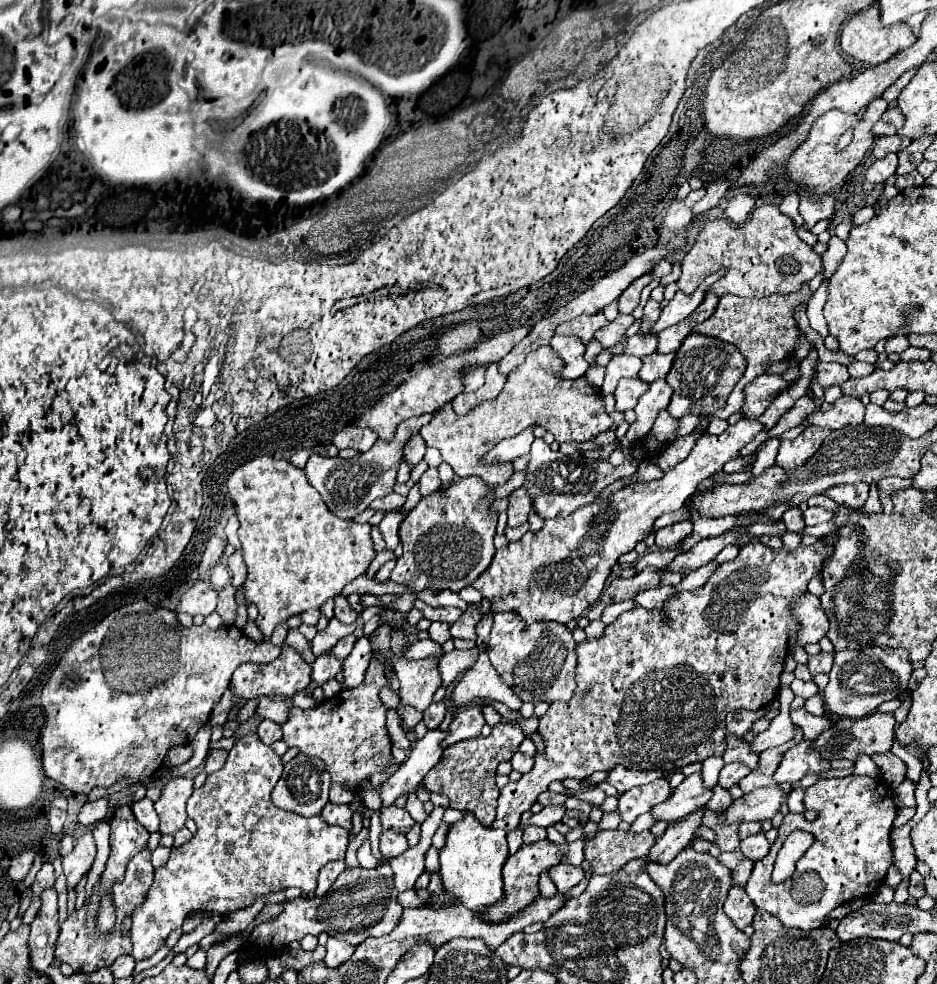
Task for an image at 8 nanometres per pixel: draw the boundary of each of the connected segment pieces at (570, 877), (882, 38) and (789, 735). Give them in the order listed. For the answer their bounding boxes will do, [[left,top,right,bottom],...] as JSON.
[[549,863,585,893],[841,5,915,65],[749,687,795,755]]

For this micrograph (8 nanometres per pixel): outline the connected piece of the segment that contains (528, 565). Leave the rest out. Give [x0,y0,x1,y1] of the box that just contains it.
[473,419,763,623]

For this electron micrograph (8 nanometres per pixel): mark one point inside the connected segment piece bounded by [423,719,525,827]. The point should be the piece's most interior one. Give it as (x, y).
(466, 773)

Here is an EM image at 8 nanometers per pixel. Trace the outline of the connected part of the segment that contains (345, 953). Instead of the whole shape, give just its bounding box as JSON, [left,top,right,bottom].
[323,937,353,967]

